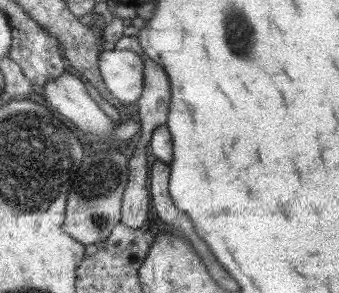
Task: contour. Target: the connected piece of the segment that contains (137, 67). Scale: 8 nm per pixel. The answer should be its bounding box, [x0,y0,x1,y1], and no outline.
[98,50,144,102]

